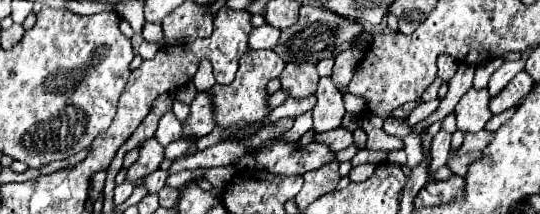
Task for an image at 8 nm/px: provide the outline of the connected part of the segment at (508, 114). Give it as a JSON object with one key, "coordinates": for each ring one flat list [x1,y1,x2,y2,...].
{"coordinates":[[517,107,510,108,501,114,493,115,493,117,487,122,485,130,495,132,503,123,507,122,515,113]]}

